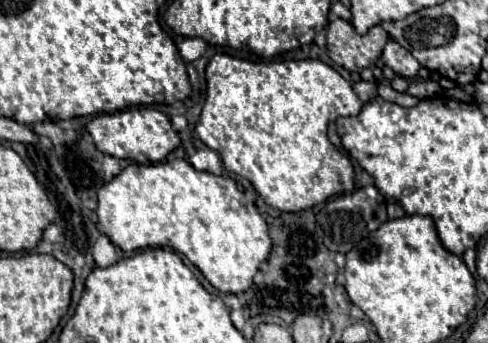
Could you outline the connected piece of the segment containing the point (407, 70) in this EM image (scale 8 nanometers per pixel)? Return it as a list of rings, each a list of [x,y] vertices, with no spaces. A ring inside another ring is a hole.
[[[388,40],[388,44],[384,46],[382,62],[386,66],[390,66],[398,76],[404,76],[404,78],[414,78],[418,74],[418,70],[420,70],[418,60],[394,40]]]

